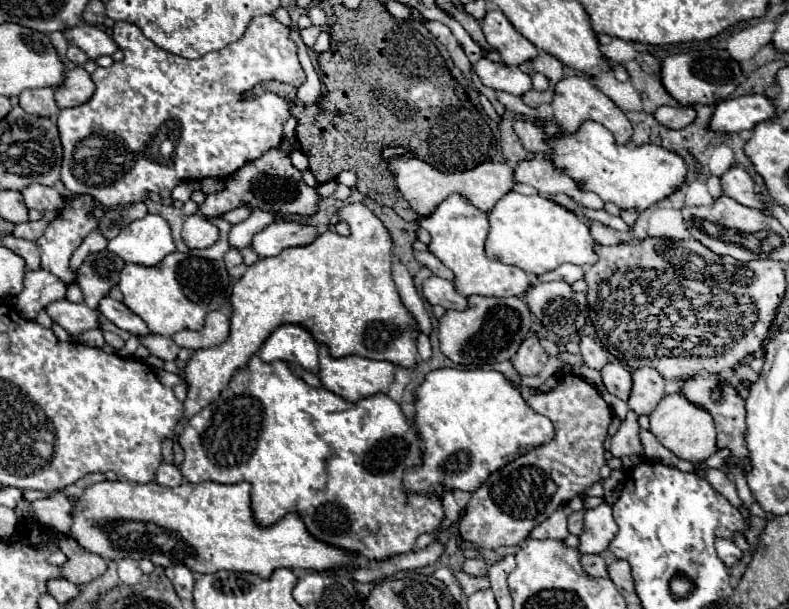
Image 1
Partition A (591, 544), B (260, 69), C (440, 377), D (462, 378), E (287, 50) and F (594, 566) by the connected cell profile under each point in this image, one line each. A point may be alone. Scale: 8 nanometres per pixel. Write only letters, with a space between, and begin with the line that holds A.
A
B E
C D
F

